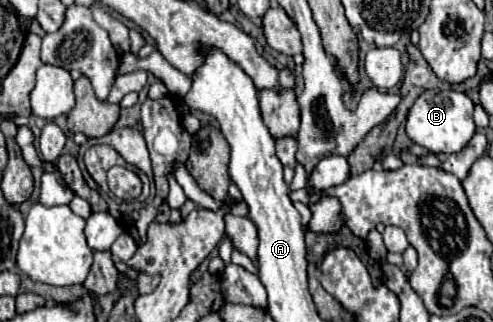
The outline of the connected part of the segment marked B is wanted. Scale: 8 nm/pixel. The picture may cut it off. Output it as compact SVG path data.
M430 88L418 96L414 106L408 112L406 118L406 134L412 142L428 148L434 154L454 154L460 152L476 134L476 126L472 120L474 102L464 94L456 90L438 90Z

